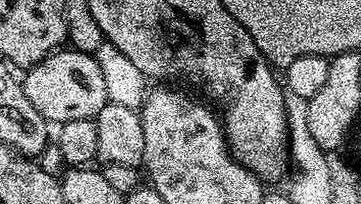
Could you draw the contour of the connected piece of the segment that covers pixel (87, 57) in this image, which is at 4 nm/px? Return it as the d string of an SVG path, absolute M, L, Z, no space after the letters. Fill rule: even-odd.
M71 46L54 51L42 62L32 65L23 73L22 83L26 98L30 98L34 110L56 126L74 122L74 118L93 119L98 110L109 103L106 82L102 79L102 66L98 66L95 55L78 52Z

